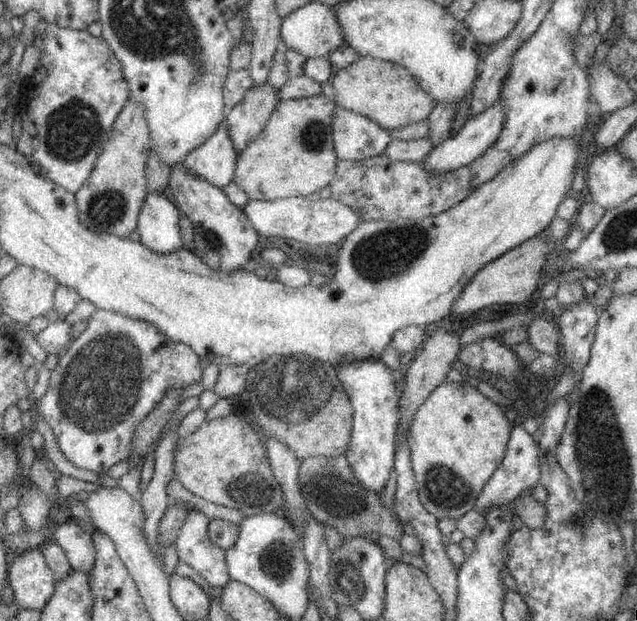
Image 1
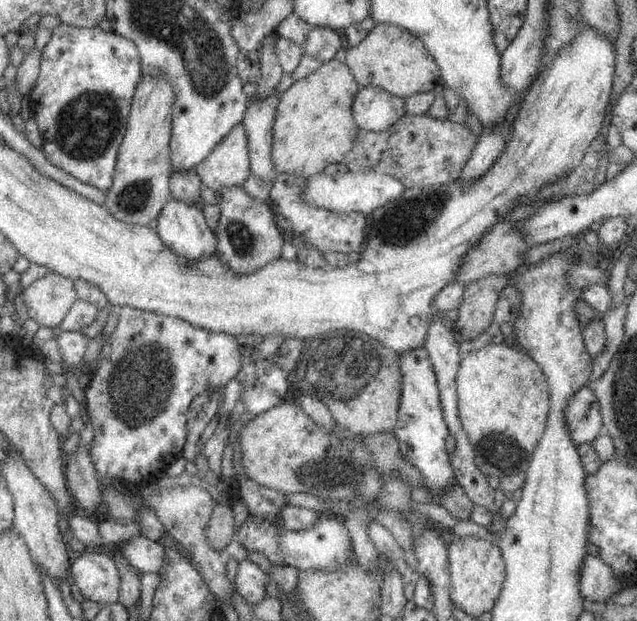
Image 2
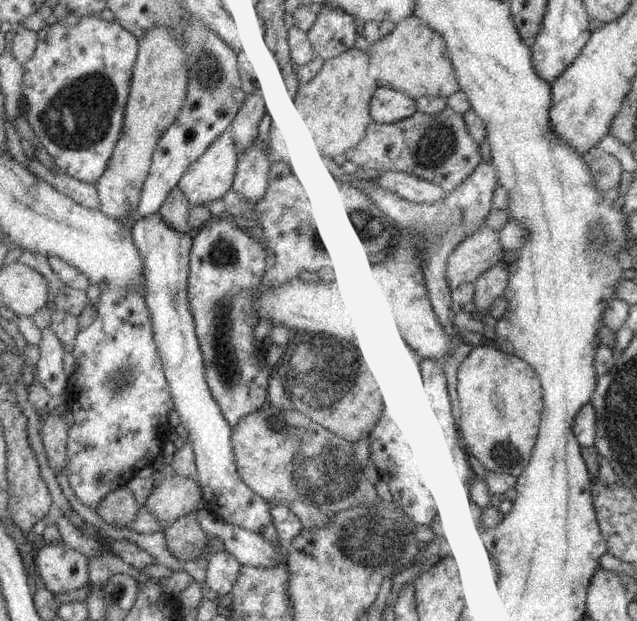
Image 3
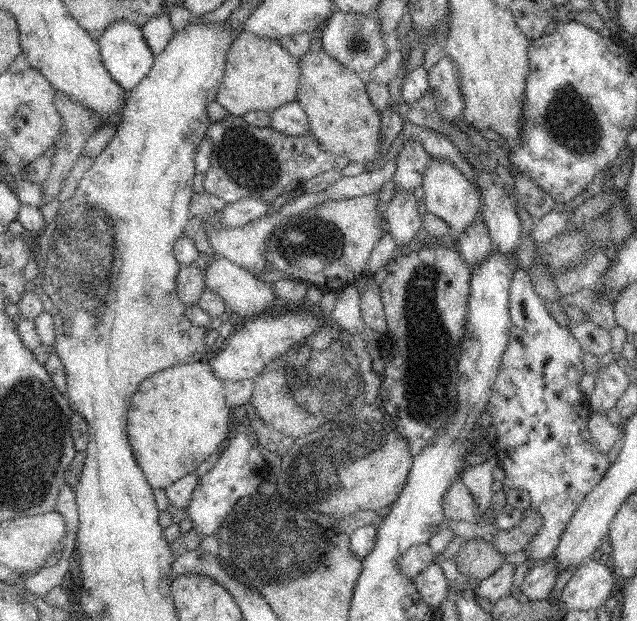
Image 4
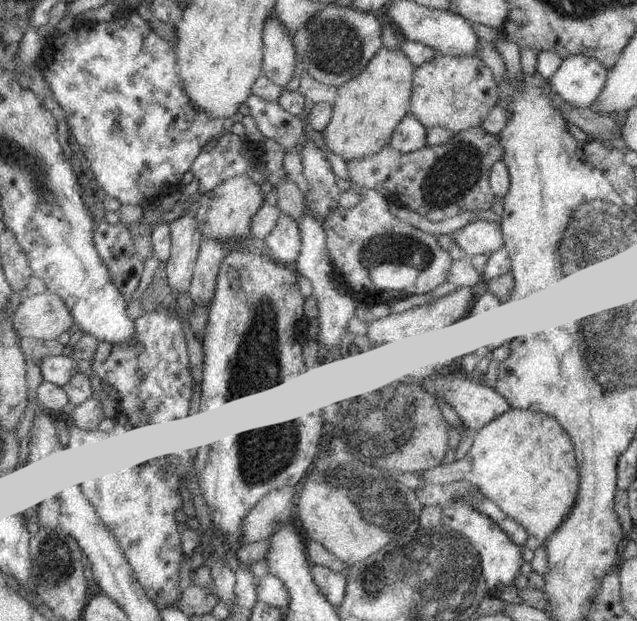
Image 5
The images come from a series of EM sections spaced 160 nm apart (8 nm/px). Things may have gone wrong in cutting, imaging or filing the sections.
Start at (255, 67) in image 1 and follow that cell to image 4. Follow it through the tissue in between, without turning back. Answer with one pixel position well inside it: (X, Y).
(411, 159)

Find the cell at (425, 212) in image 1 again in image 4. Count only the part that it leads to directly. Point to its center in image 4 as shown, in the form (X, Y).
(260, 164)

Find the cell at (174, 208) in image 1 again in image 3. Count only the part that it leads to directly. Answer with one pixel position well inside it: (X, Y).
(166, 251)

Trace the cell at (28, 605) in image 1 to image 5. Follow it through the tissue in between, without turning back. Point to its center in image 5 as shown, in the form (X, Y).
(104, 615)

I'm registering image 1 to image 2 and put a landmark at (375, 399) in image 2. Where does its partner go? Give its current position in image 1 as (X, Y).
(325, 424)

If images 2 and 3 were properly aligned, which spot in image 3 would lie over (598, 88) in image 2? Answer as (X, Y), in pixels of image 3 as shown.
(620, 97)

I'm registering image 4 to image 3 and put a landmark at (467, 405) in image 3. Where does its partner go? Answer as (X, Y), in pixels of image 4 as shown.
(209, 422)

